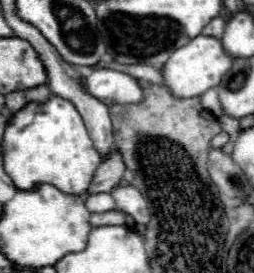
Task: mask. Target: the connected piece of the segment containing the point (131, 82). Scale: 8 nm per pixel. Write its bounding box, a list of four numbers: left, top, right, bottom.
[82,68,142,106]

